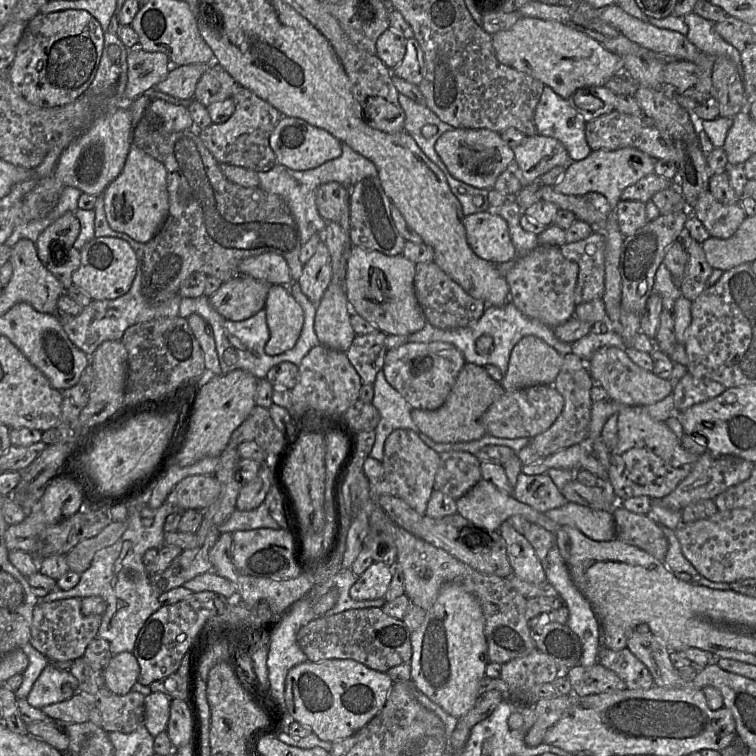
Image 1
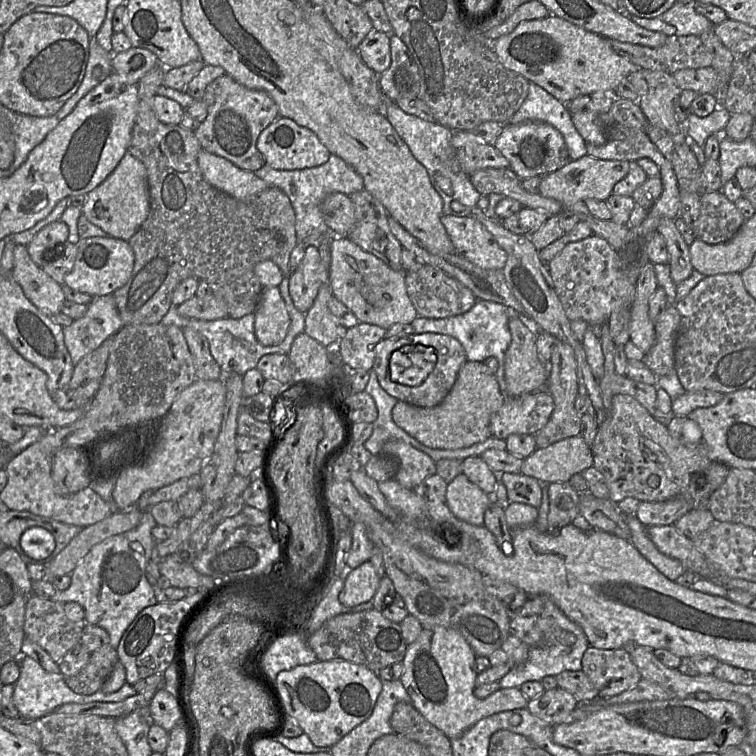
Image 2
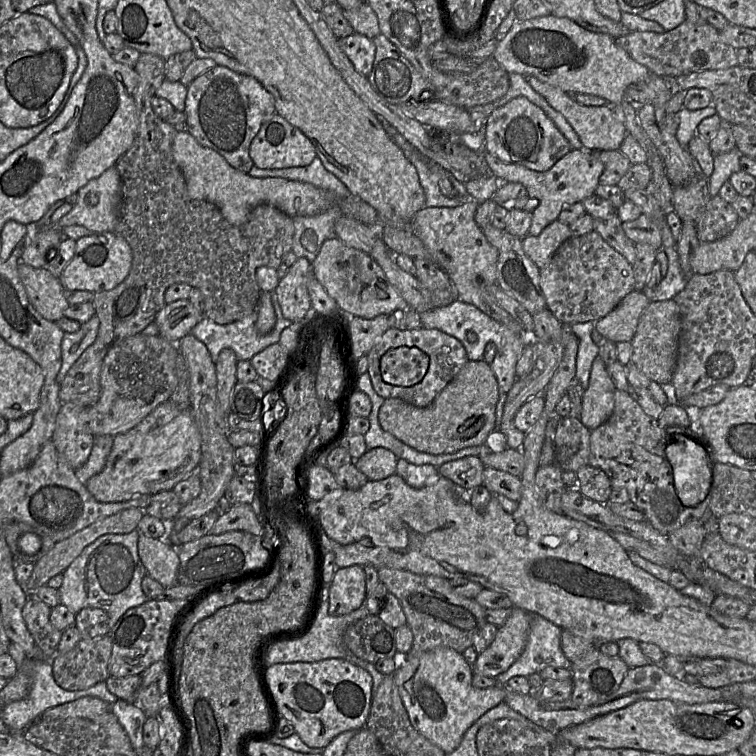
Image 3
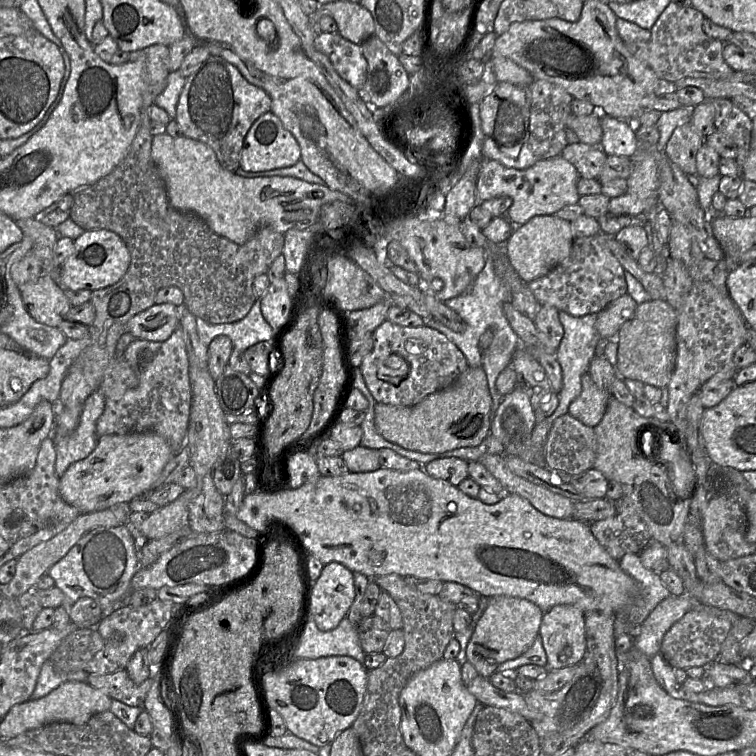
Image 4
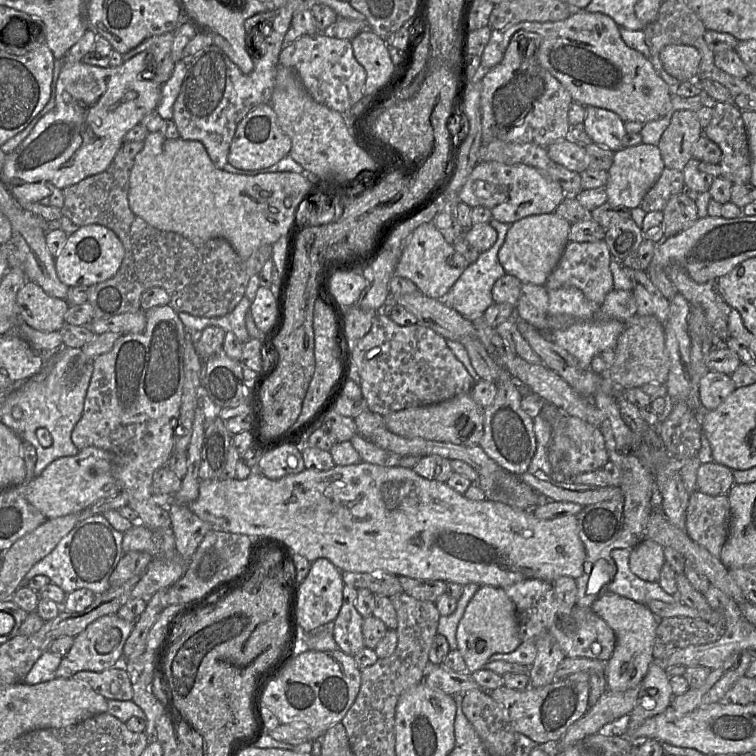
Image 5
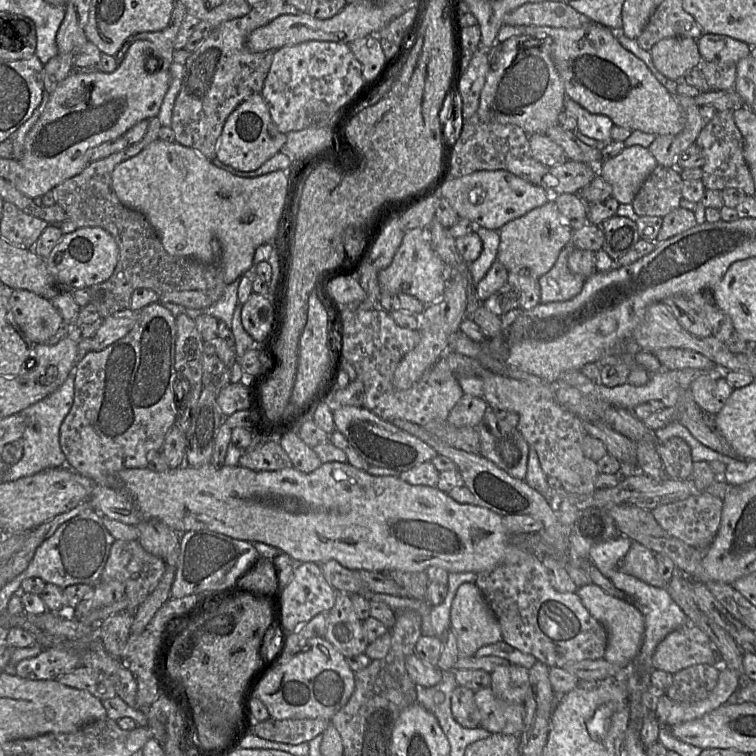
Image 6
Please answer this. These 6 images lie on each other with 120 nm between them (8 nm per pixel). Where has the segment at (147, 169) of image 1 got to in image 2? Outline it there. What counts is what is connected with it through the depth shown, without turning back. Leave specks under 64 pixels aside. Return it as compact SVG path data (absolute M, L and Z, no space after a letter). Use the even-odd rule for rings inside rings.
M128 151L108 178L86 195L86 201L81 208L82 215L113 238L128 241L150 213L146 167Z

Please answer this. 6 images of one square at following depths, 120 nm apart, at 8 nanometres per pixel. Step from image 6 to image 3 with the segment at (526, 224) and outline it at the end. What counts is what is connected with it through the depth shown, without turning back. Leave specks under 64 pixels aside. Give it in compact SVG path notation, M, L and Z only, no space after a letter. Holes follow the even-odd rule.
M555 220L550 223L538 236L525 236L522 246L525 254L541 269L553 257L558 248L572 238L568 225Z

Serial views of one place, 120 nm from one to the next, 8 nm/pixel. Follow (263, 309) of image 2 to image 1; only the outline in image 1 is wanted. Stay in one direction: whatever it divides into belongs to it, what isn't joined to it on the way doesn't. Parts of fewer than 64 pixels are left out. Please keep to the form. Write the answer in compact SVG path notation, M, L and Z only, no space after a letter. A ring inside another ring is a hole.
M270 286L264 310L269 329L269 340L265 352L277 356L292 349L301 334L304 312L285 286Z

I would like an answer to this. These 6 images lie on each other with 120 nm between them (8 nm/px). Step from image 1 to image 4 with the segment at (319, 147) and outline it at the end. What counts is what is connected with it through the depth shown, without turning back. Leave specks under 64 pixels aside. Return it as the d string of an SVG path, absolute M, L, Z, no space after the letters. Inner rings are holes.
M272 111L261 115L249 129L240 156L240 168L261 172L290 167L301 159L296 138Z

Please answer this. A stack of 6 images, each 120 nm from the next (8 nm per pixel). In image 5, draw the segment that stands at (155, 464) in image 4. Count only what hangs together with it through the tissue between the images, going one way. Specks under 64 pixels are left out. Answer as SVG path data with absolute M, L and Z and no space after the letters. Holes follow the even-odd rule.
M94 446L75 456L62 457L50 463L43 472L23 484L27 501L48 519L82 511L96 502L120 494L118 482L111 473L113 454Z

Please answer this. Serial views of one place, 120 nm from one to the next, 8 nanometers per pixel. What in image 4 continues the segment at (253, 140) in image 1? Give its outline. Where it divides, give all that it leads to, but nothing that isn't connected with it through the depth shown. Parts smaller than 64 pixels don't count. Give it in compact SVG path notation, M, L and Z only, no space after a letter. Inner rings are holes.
M211 55L186 78L175 120L182 136L210 146L221 166L235 173L240 168L241 151L249 129L271 107L271 98L264 89L248 82L236 66L221 56Z

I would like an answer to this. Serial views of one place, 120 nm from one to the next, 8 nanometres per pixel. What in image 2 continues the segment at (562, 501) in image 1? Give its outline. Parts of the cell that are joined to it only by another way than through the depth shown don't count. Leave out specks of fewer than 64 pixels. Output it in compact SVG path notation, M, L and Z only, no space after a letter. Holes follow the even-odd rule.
M497 473L499 480L507 488L510 502L524 503L538 508L542 502L544 484L522 473Z

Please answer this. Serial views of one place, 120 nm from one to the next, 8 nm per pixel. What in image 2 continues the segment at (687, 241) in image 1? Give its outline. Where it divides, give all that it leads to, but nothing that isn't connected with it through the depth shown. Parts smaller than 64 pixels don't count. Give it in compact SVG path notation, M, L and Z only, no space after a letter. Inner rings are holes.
M662 218L657 231L663 236L666 243L671 278L675 284L678 284L687 279L694 271L690 260L689 245L672 219Z

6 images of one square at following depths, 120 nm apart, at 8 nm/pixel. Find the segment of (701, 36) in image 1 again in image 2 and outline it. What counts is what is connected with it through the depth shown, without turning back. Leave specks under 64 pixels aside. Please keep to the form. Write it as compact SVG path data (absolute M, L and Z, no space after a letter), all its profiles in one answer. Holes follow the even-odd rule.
M679 1L658 18L674 26L675 35L678 36L700 37L703 32L713 28L711 21L695 10L695 4L683 4Z

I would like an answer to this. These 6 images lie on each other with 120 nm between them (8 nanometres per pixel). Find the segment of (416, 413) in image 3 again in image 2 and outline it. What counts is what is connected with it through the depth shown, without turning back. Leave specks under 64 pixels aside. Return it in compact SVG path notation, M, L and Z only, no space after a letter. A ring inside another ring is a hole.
M466 361L458 372L456 381L445 399L433 408L421 408L398 401L392 410L397 426L423 445L433 449L455 450L482 442L491 436L491 417L503 405L505 398L500 391L495 374L483 362Z

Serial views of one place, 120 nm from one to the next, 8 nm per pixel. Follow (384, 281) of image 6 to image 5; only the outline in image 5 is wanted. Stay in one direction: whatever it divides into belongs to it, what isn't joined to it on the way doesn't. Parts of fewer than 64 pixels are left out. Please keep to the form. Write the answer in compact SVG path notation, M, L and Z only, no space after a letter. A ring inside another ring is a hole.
M430 222L420 225L414 230L396 264L394 275L411 280L416 284L418 290L426 296L441 299L470 264Z

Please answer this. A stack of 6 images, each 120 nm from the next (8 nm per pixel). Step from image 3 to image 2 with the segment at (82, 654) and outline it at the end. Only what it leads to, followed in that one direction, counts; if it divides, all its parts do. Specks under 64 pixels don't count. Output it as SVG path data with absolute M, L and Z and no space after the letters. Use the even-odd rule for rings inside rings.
M109 643L90 653L89 661L82 670L74 676L65 677L65 682L78 694L93 694L102 688L117 660L117 651Z

